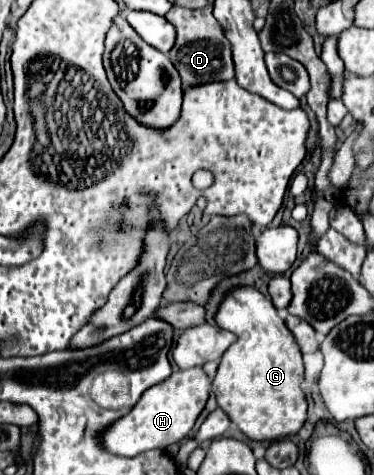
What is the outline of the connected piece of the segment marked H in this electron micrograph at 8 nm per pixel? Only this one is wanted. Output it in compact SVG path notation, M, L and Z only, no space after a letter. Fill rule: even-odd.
M193 367L187 371L175 371L169 379L165 379L159 385L153 385L147 389L139 403L109 431L103 435L105 449L113 451L115 455L125 455L125 457L135 457L137 453L149 451L149 449L167 449L173 443L179 443L185 439L201 411L205 409L205 403L209 399L211 391L211 379L203 371L203 367Z

